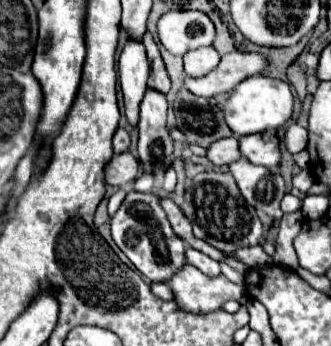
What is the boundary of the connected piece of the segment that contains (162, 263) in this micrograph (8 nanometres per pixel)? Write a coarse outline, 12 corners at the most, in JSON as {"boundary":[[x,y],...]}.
{"boundary":[[131,190],[111,220],[123,254],[151,282],[183,266],[161,198]]}

